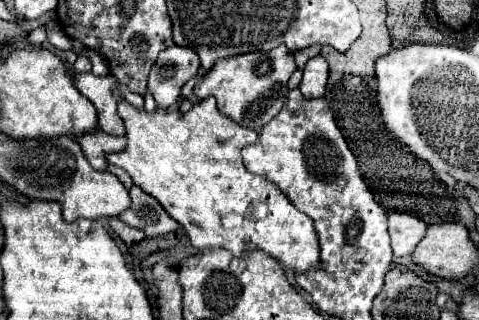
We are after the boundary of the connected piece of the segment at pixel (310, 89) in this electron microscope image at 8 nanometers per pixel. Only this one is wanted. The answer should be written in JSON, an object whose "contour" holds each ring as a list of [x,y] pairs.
{"contour":[[[321,55],[309,59],[303,69],[303,79],[299,85],[299,91],[303,93],[303,97],[307,99],[323,97],[325,85],[327,85],[327,73],[329,73],[327,61]]]}

